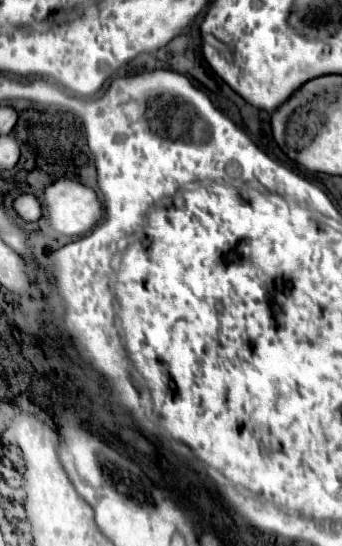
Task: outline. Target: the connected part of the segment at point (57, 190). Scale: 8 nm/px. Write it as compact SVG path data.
M59 179L49 185L45 189L43 205L49 213L51 227L69 237L85 235L103 217L97 193L77 179Z

